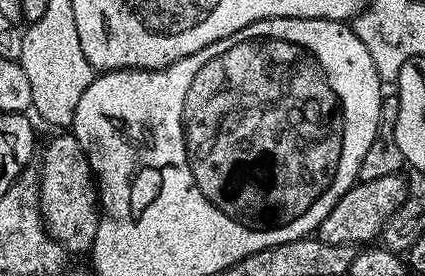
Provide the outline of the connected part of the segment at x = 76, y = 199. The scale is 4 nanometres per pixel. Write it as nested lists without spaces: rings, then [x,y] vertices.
[[[57,133],[53,140],[45,147],[45,156],[39,162],[41,172],[41,184],[39,185],[39,197],[41,198],[41,216],[45,218],[45,229],[49,236],[59,245],[65,247],[66,252],[85,251],[92,252],[95,233],[99,229],[101,213],[99,210],[99,192],[95,182],[95,176],[87,157],[83,153],[83,145],[79,145],[72,133]]]

